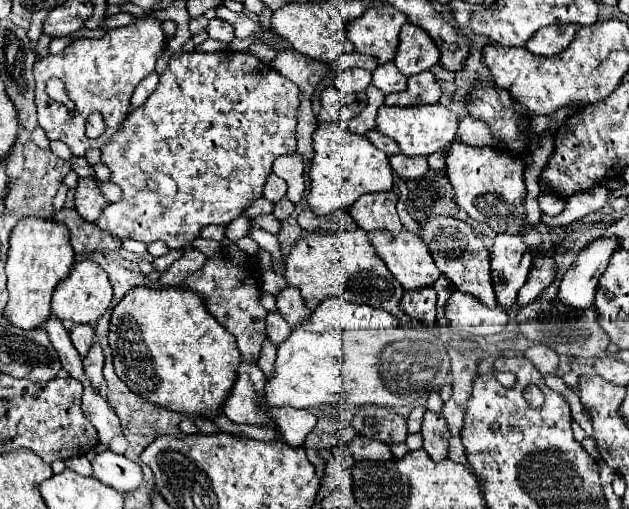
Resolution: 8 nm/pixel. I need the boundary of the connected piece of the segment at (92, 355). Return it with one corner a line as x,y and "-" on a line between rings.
97,342
91,346
89,354
83,358
85,374
89,376
95,390
103,390
103,386
105,386
105,378
103,378
103,372
101,372
103,370
103,360
105,360
105,356
103,356
103,350

